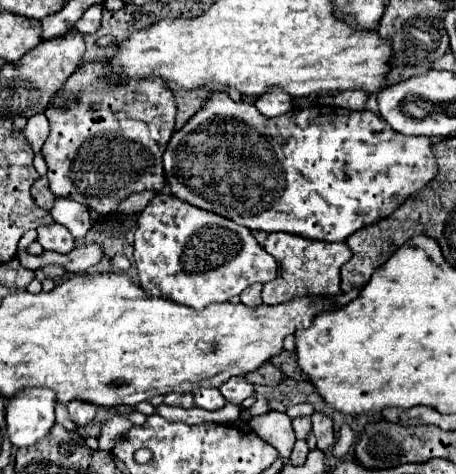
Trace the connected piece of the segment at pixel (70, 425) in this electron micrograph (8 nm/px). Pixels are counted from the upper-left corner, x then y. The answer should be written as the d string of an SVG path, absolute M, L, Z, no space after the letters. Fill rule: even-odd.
M57 406L55 414L57 414L57 422L59 422L61 426L65 426L67 430L73 430L73 432L77 432L77 430L79 430L79 426L77 426L75 422L71 422L69 412L67 412L67 406Z

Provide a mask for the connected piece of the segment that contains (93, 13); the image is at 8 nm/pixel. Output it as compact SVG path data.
M99 4L89 8L75 24L75 30L79 30L81 34L95 34L99 28L101 28L101 6Z

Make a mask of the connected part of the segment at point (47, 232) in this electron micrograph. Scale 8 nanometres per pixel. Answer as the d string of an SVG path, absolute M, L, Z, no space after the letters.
M51 224L51 226L41 226L37 228L37 242L45 248L45 250L53 250L59 254L67 254L75 248L75 240L73 236L69 236L67 228L61 228L61 224Z

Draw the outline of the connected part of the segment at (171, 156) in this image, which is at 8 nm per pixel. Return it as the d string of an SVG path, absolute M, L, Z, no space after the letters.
M213 90L209 94L209 98L205 100L203 108L199 108L199 112L181 128L173 134L165 154L163 154L163 168L165 168L165 178L171 186L171 192L183 200L189 202L191 206L197 206L201 210L209 210L215 212L219 216L225 216L249 230L263 230L263 232L289 232L289 234L297 234L303 238L311 238L311 240L323 240L323 242L345 242L347 236L351 236L353 232L375 224L379 220L383 220L385 216L389 216L393 210L397 210L397 206L401 206L413 192L421 190L429 180L433 180L433 176L437 174L437 162L435 156L431 152L431 140L429 138L409 138L403 134L397 134L389 128L389 124L385 124L383 118L379 118L377 114L363 110L345 110L339 106L323 106L323 108L303 108L303 110L289 110L283 116L277 118L265 118L261 116L261 112L247 102L233 102L229 98L227 92L221 90Z

